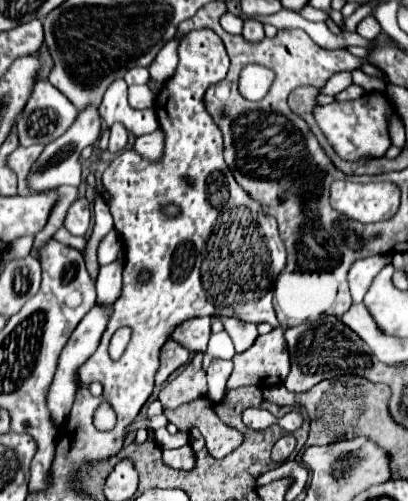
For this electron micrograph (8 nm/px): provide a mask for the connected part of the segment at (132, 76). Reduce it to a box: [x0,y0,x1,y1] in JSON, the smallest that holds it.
[123,68,149,84]

